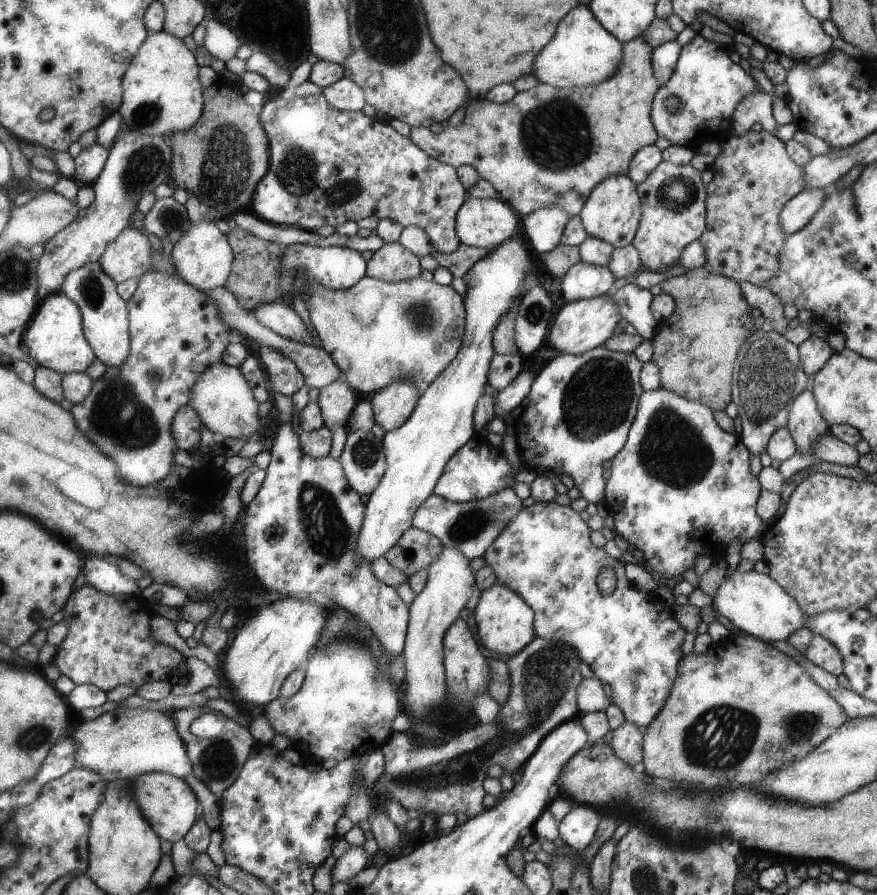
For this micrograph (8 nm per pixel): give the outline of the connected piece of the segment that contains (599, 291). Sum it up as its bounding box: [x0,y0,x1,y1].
[562,261,617,302]

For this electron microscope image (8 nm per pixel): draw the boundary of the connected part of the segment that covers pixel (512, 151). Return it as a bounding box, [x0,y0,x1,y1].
[409,35,659,217]

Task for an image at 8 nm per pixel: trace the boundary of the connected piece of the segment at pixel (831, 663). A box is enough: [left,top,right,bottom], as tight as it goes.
[805,634,845,676]

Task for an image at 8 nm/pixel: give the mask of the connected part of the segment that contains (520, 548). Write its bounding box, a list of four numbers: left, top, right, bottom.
[483,501,686,730]

